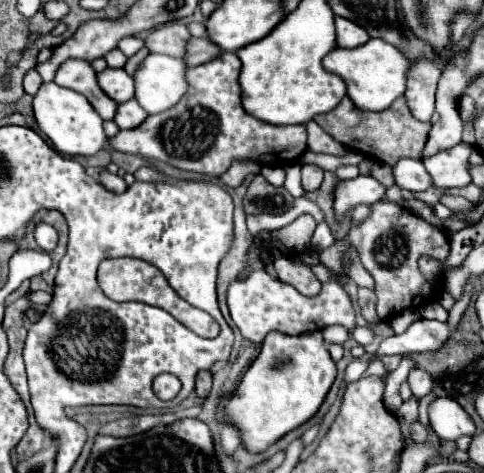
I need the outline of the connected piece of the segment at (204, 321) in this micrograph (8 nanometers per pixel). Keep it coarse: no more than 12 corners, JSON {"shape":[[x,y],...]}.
{"shape":[[110,258],[98,284],[116,302],[140,300],[170,312],[204,338],[216,320],[190,306],[164,274],[136,258]]}

